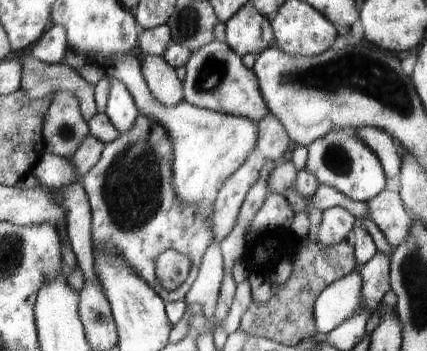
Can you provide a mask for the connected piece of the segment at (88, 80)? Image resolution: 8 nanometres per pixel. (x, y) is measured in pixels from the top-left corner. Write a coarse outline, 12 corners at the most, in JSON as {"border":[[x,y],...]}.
{"border":[[22,56],[21,88],[31,99],[69,91],[86,121],[97,114],[94,75],[63,62]]}

